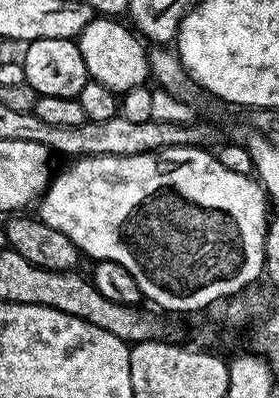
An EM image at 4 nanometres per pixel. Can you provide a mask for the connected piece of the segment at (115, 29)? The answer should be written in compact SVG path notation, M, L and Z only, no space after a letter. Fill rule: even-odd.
M111 16L92 17L91 23L79 33L77 41L88 75L105 84L105 88L126 92L148 81L151 63L144 39L130 25L122 26L119 22L122 21Z

